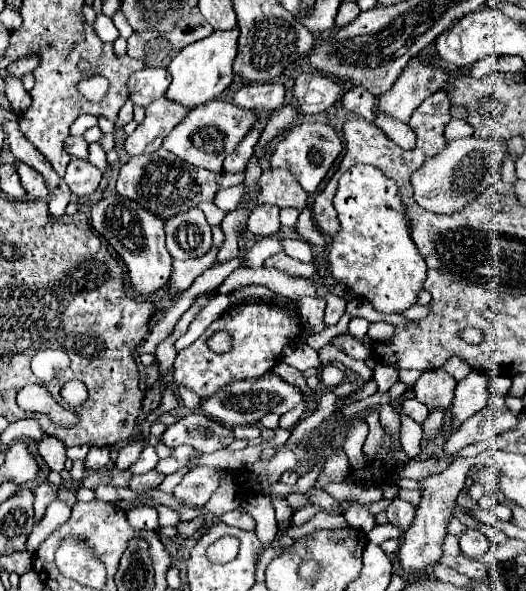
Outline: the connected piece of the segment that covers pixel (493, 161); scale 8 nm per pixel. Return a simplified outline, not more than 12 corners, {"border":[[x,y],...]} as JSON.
{"border":[[450,141],[412,173],[416,203],[462,211],[504,161],[500,141]]}

